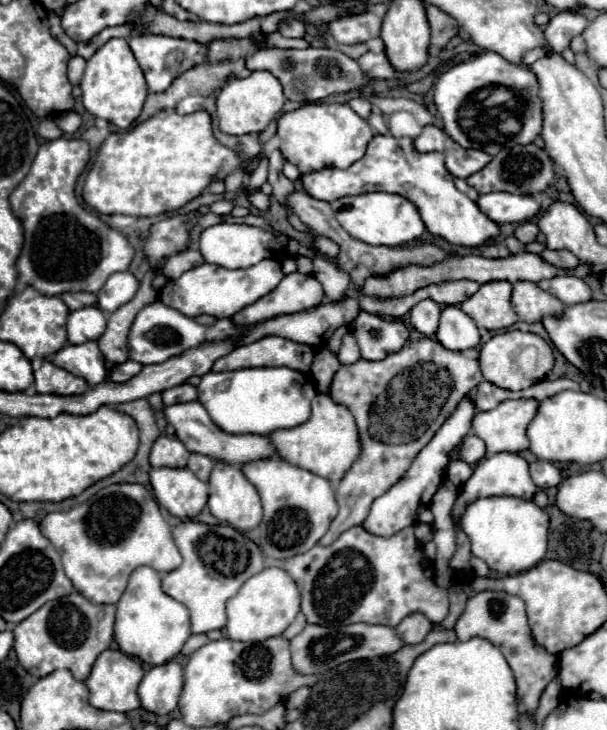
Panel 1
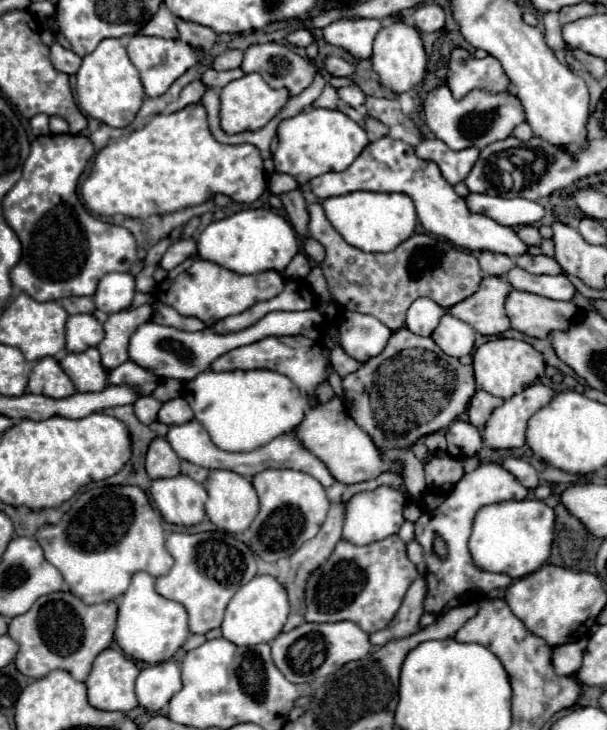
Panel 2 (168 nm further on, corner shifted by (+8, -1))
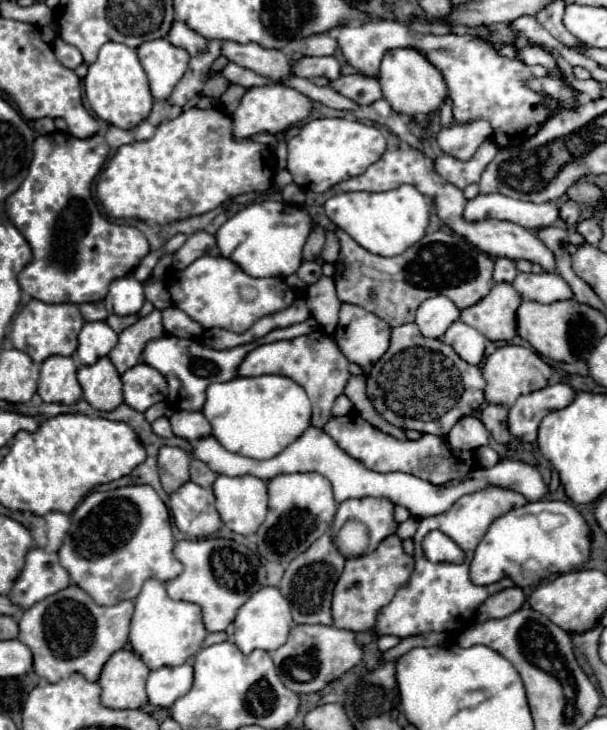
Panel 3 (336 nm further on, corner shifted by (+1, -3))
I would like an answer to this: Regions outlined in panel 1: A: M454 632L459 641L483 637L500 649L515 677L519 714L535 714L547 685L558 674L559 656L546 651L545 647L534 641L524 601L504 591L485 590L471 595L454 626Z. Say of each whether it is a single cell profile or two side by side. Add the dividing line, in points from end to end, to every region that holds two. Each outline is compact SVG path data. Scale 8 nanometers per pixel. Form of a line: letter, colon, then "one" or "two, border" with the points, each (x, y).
A: one

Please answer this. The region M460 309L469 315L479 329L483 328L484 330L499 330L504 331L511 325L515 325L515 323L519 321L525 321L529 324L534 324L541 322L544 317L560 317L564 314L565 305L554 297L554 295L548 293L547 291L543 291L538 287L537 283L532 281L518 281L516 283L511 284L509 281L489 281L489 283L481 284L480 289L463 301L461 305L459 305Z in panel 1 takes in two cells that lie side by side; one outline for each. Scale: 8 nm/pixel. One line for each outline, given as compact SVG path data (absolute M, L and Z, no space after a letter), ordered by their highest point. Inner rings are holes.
M489 281L459 307L479 329L504 331L519 320L511 304L512 290L509 281Z
M532 281L513 283L511 304L519 321L529 324L541 322L544 317L560 317L565 310L560 299L543 291Z

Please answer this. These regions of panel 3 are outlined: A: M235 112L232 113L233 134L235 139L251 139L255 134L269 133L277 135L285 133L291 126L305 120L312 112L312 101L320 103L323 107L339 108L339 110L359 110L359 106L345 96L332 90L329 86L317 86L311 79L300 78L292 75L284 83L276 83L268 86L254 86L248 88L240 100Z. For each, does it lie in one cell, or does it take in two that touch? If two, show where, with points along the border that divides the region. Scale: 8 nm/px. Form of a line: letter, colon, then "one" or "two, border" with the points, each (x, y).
A: two, border (283, 84), (304, 93), (312, 100)

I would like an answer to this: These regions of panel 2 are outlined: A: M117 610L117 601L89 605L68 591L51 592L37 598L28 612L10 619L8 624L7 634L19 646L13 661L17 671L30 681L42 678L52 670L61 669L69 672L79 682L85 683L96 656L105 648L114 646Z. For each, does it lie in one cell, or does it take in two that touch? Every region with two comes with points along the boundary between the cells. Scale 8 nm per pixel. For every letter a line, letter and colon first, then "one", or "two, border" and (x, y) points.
A: one

